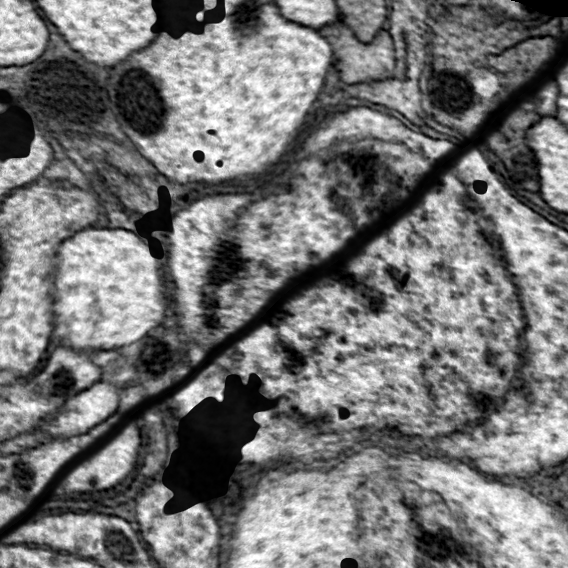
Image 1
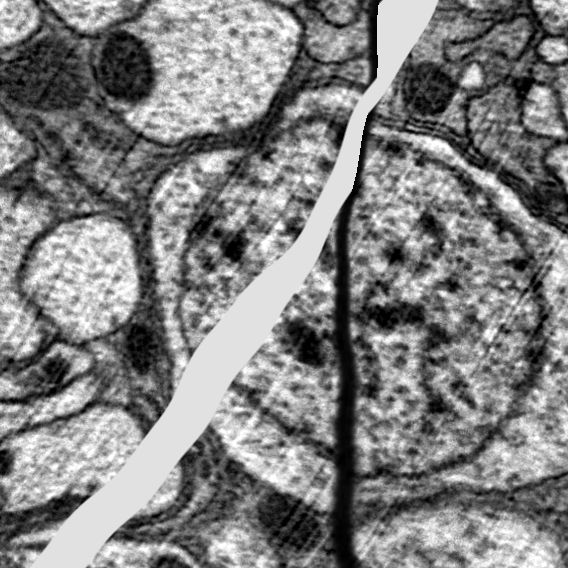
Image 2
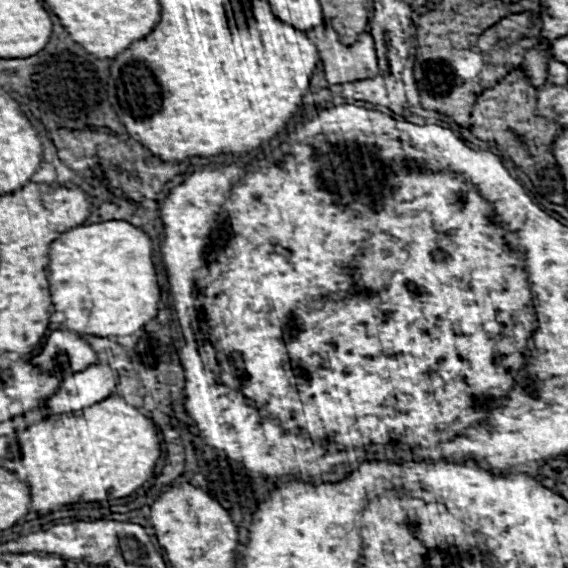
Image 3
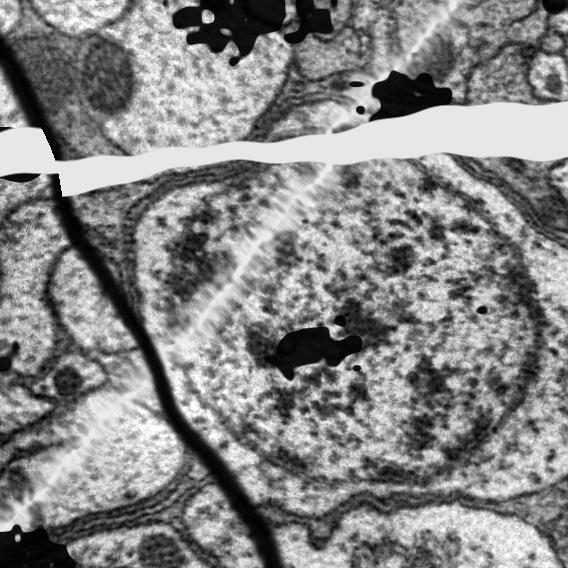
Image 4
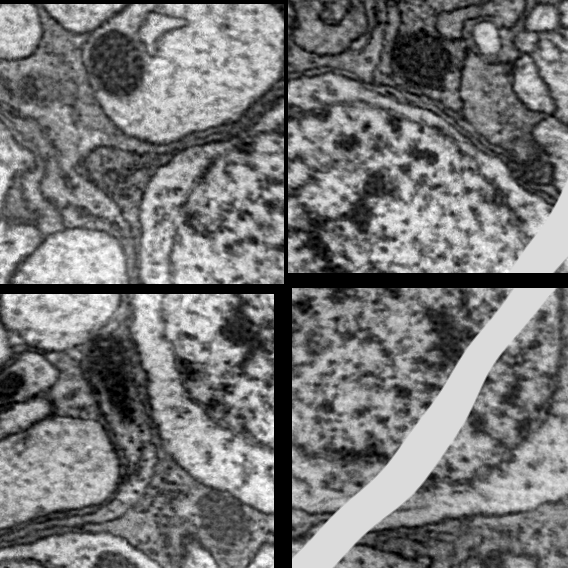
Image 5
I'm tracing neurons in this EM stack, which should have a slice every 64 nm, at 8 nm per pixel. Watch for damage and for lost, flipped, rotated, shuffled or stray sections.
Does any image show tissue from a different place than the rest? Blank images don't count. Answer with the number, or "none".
none

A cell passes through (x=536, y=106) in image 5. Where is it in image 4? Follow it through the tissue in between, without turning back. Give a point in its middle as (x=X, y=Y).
(x=551, y=76)

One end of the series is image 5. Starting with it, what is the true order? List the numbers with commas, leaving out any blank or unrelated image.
5, 2, 4, 1, 3

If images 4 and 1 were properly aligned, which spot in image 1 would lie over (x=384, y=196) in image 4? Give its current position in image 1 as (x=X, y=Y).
(x=397, y=193)

